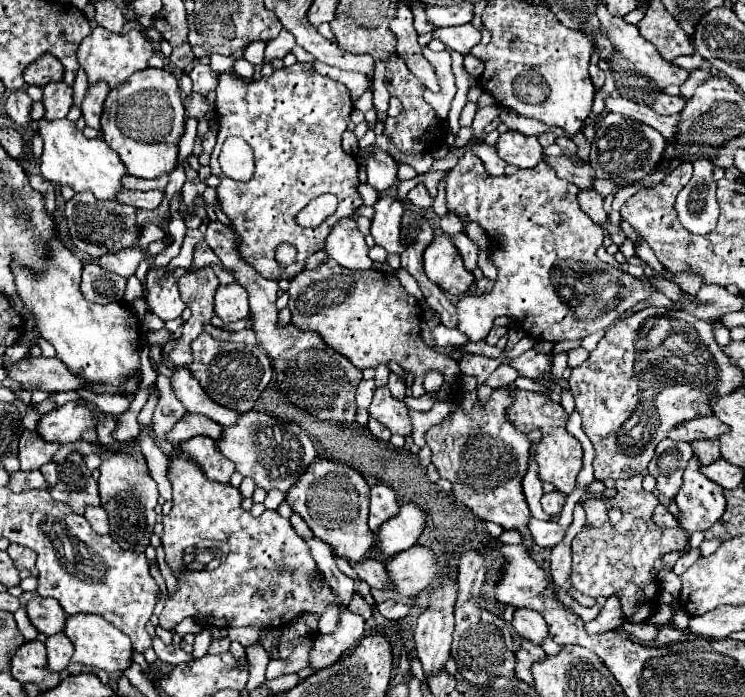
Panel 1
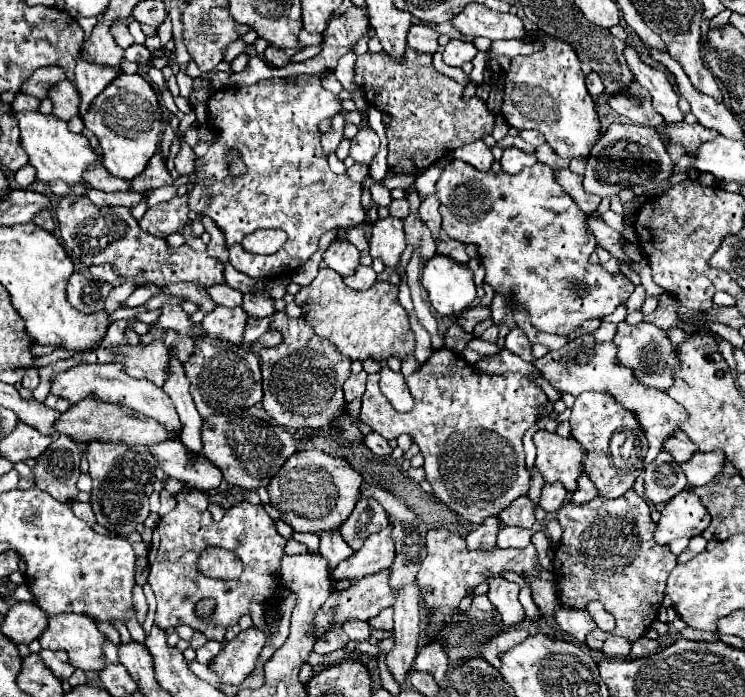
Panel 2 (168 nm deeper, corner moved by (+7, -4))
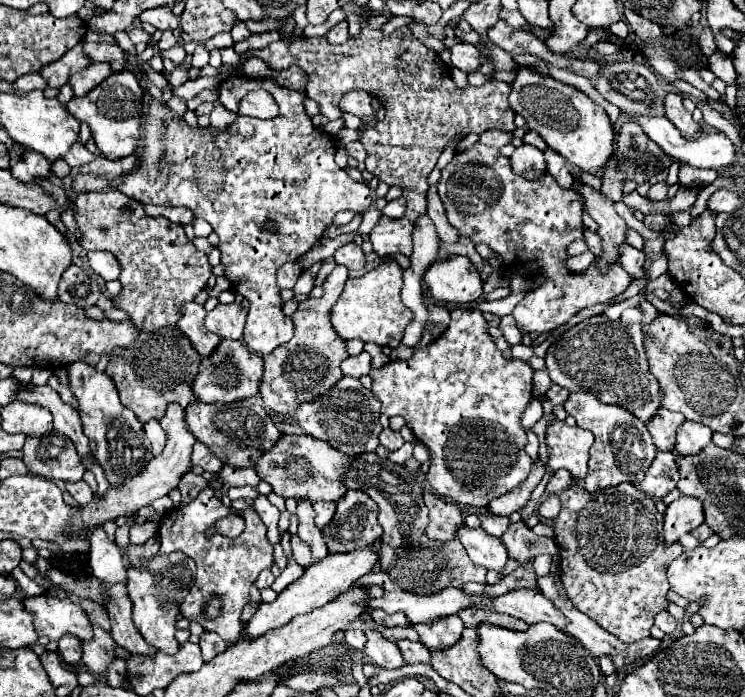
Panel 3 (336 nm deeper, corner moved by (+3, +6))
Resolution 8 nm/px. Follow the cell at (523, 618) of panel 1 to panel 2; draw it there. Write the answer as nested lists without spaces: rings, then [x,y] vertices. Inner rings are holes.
[[[490,577],[488,585],[490,585],[488,599],[500,613],[502,625],[506,627],[522,625],[526,621],[526,615],[524,615],[524,607],[518,601],[520,587],[516,583],[506,581],[504,577]]]

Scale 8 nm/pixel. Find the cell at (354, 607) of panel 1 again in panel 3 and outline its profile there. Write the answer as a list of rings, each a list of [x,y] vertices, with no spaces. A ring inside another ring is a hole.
[[[366,629],[364,633],[368,637],[364,655],[368,655],[372,659],[372,663],[376,663],[382,669],[398,669],[398,667],[406,665],[402,653],[394,641],[384,639],[378,631],[372,631],[372,629]]]

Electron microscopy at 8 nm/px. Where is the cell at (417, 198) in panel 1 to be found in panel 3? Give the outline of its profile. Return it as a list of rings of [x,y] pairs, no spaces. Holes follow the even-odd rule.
[[[398,197],[398,199],[388,201],[388,205],[382,209],[382,213],[386,217],[400,217],[400,215],[404,215],[404,209],[406,209],[406,201],[404,201],[404,197]]]

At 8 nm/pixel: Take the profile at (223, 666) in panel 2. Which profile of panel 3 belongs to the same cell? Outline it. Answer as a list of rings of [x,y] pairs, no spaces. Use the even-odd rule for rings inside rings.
[[[368,547],[366,551],[350,551],[350,553],[336,553],[336,555],[328,555],[324,557],[322,561],[314,563],[312,567],[308,567],[304,571],[304,575],[300,579],[296,579],[292,585],[288,585],[274,603],[262,603],[258,607],[258,611],[254,613],[254,617],[250,619],[248,627],[246,627],[246,639],[256,639],[260,635],[264,635],[266,631],[270,629],[276,629],[276,627],[282,627],[286,625],[290,619],[294,619],[296,615],[302,615],[302,613],[310,613],[318,607],[322,607],[324,603],[332,601],[334,597],[338,597],[340,593],[348,591],[354,581],[366,573],[372,571],[374,563],[378,561],[378,555]]]

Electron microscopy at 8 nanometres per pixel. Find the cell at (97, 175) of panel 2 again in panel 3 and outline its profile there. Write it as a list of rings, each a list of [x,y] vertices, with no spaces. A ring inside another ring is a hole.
[[[72,145],[72,149],[62,157],[70,167],[80,167],[84,163],[90,163],[94,161],[94,155],[84,147],[84,145]]]

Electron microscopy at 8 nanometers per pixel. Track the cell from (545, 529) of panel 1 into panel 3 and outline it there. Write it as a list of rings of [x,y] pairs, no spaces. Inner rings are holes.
[[[488,511],[478,515],[478,519],[480,519],[480,527],[494,537],[502,537],[502,533],[508,529],[508,523],[510,523],[510,517],[496,517]]]

